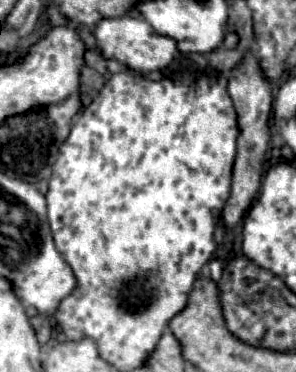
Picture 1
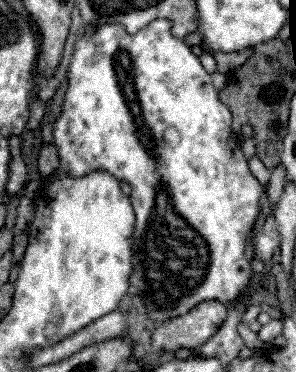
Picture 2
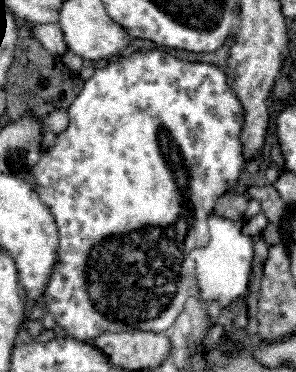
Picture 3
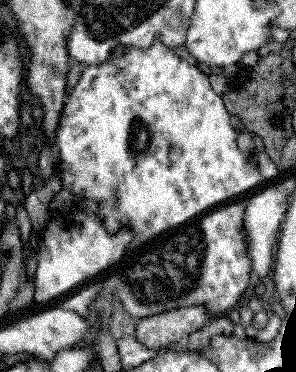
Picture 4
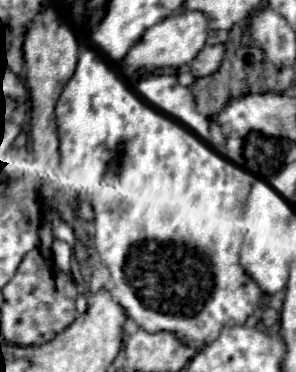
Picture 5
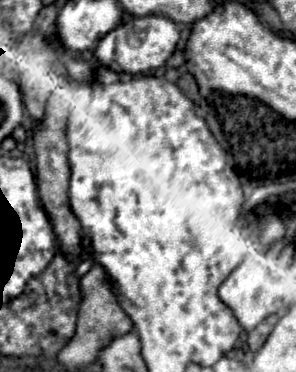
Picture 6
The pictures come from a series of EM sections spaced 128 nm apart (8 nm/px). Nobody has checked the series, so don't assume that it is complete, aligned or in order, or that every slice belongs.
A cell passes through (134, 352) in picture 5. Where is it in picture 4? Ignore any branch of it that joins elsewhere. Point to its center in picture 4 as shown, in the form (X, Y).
(166, 330)

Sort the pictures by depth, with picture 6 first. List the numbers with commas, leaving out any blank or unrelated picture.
6, 1, 5, 3, 4, 2

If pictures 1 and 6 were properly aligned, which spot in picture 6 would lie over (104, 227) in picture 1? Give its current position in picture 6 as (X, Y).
(197, 229)

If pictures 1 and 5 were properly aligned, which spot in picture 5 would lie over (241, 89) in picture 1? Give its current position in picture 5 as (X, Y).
(60, 72)

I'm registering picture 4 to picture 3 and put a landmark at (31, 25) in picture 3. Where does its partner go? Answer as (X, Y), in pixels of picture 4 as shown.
(269, 36)

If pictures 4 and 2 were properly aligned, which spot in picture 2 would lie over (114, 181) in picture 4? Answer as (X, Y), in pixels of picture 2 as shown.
(109, 170)

